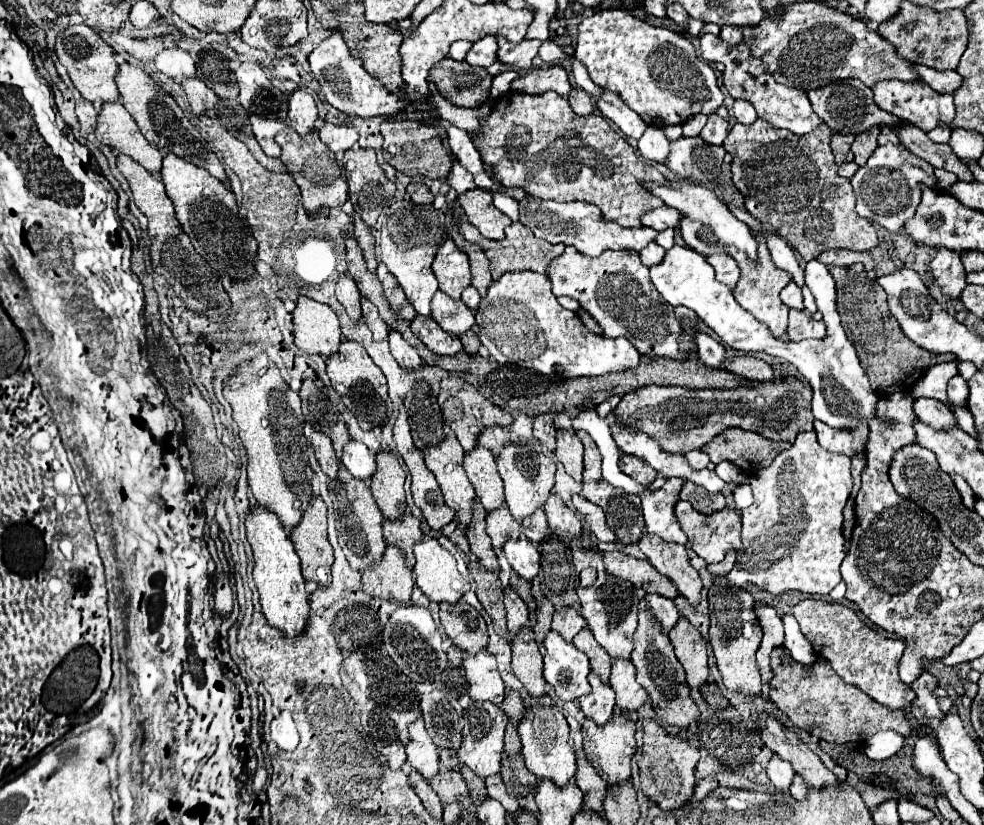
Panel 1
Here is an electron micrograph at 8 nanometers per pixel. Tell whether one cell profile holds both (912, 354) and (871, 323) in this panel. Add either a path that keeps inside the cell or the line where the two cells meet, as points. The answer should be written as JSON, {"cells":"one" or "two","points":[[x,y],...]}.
{"cells":"one","points":[[901,348]]}

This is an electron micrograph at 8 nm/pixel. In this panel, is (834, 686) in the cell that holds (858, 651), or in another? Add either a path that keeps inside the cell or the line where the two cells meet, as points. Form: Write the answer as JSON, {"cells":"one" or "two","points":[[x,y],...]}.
{"cells":"two","points":[[828,662],[843,678],[845,683],[860,687],[877,703],[881,703],[881,705],[885,705],[889,709],[907,709]]}

